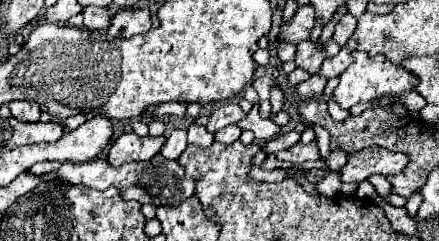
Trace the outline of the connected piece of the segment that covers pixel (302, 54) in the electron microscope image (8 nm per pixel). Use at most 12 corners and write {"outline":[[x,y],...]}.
{"outline":[[312,40],[298,44],[296,66],[316,74],[326,56]]}

